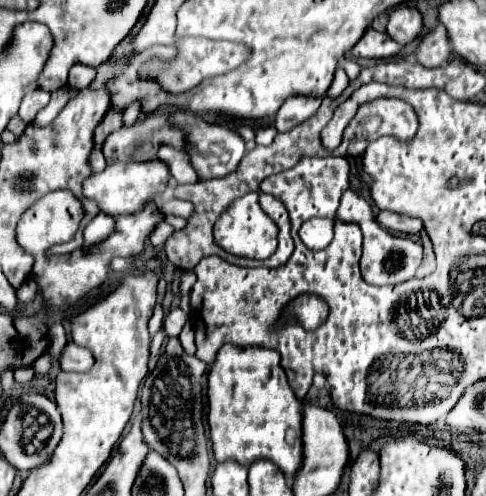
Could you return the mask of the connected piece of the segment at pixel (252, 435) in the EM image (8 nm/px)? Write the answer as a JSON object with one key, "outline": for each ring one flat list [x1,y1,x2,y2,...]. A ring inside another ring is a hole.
{"outline":[[223,345,209,371,209,427,213,453,219,463,235,459,249,467,253,461,273,461,289,479,303,467,303,401,295,397,279,365,279,353,263,347]]}

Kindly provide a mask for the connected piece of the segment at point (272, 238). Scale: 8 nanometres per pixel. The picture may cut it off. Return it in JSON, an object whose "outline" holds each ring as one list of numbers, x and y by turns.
{"outline":[[259,191,247,193,245,197,231,203,227,211,217,219,213,233,217,245,221,245,225,251,233,255,247,257,247,259,269,259,277,247,277,227,275,223,271,223,267,215,263,215,259,207]]}

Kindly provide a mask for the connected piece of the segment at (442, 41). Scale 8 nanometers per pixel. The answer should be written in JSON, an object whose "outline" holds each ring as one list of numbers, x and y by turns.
{"outline":[[439,25,437,29,429,31,423,37,421,45,417,47,415,57,425,67,441,67,441,65,447,65,451,61,451,57,453,57,451,41,447,39,447,29,443,25]]}

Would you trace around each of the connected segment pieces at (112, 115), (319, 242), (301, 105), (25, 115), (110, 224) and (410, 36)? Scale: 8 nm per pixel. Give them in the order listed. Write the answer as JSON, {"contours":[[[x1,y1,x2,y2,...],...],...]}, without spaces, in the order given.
{"contours":[[[115,107,115,109,111,109,111,111,103,117,103,121,97,125,95,135,93,135,93,145,95,145,95,147,101,147,103,141,105,141,105,137,107,137,109,133,117,131,119,127,123,127,123,113,125,113,125,107,119,107,119,111,117,111,117,107]],[[316,217,304,222,298,234,309,249,320,250,332,241,333,227,333,220]],[[289,97,283,103,283,107,277,111,275,117,277,131,291,131,299,123,315,115,319,105,321,105,321,97]],[[31,85,31,89,27,91,27,95,23,97,23,103,19,107,19,117,25,121,25,123,31,123,37,115,39,109,43,109,45,105,49,103,49,93,43,91,39,85]],[[101,212,95,215,95,219,91,219,91,223,87,223,84,229,83,247,90,247,99,243,101,239,106,239,115,229,115,221,113,217]],[[397,7,387,21,387,33,401,45,407,45,419,37,423,29,423,15,413,7]]]}

